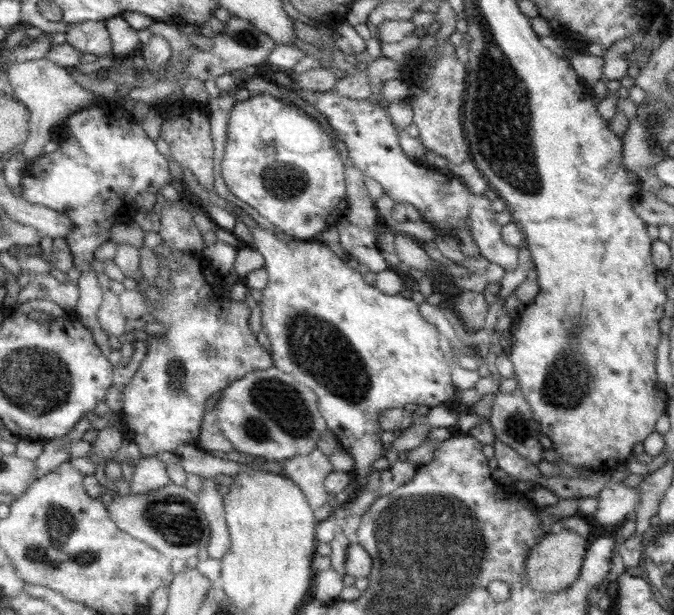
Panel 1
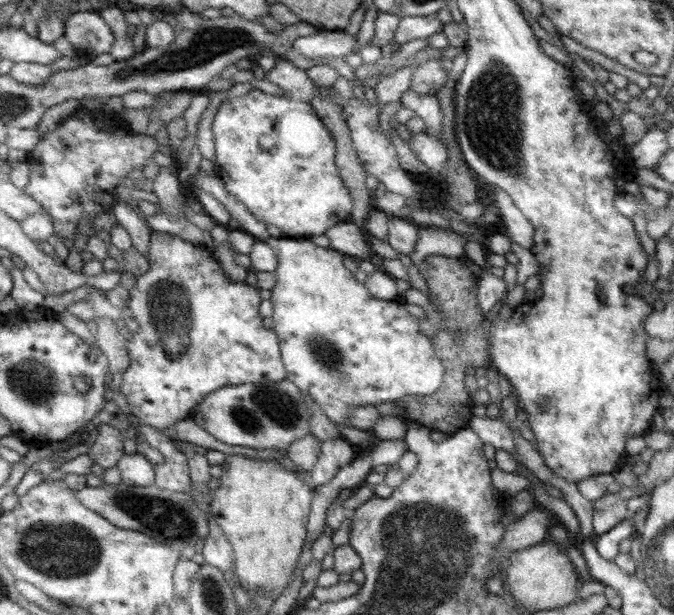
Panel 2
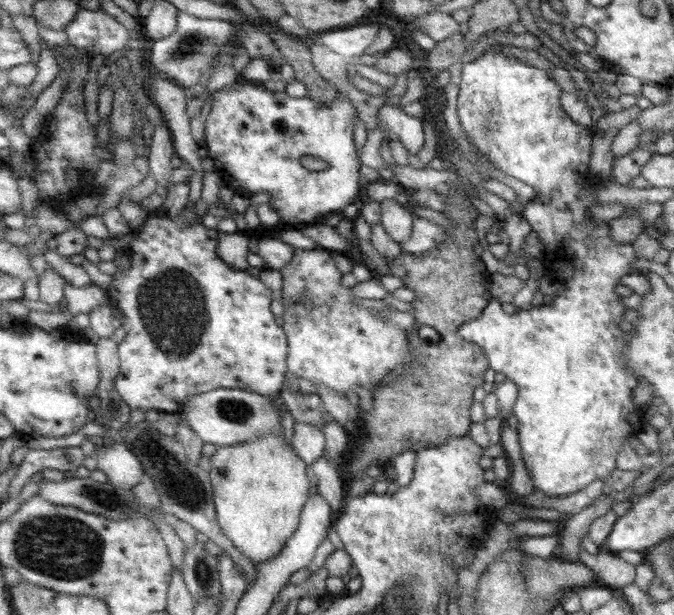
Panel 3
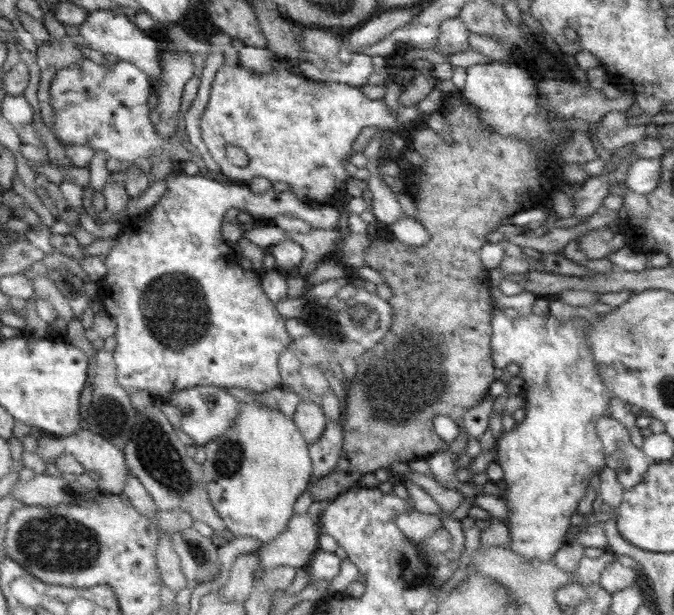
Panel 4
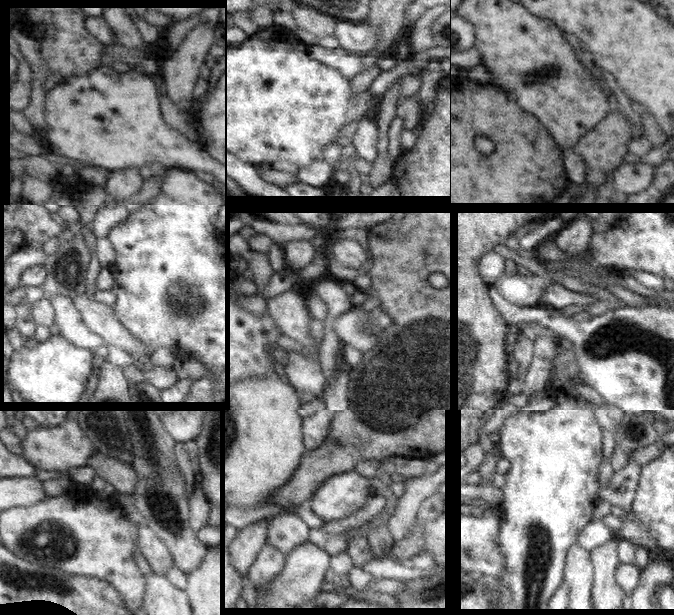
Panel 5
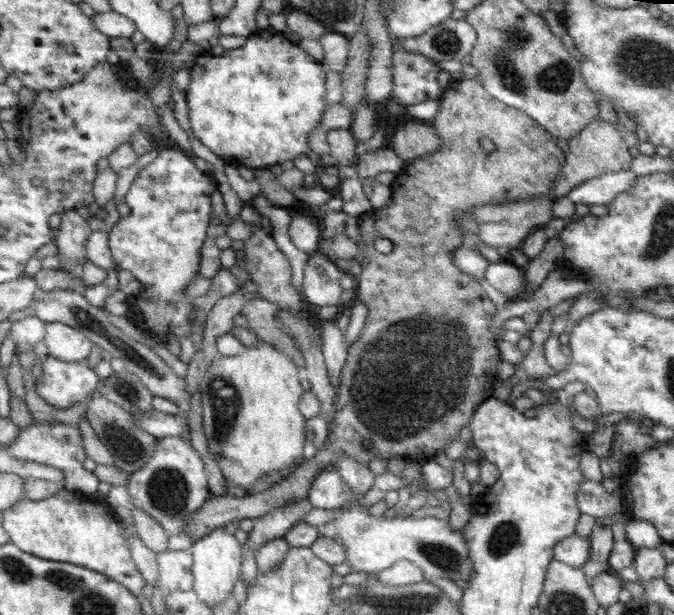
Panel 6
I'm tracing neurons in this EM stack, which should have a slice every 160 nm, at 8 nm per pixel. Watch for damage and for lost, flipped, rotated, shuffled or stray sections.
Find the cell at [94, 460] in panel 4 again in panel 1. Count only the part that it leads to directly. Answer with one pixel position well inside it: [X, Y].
[149, 473]

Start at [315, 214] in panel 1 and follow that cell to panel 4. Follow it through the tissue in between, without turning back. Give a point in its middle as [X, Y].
[296, 131]

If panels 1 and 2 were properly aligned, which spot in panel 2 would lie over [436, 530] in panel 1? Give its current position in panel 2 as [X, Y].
[436, 530]

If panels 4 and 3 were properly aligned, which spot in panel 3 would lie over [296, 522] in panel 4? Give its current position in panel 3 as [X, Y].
[296, 522]

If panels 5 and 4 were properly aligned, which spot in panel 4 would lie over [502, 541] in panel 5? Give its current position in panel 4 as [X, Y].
[491, 548]

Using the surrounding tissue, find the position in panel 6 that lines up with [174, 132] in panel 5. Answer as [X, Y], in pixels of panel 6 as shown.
[165, 125]

